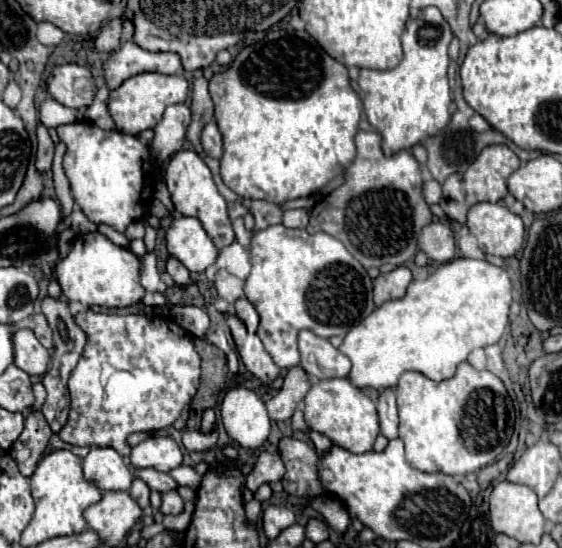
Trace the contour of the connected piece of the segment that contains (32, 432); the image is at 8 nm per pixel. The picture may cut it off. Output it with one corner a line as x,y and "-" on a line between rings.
32,410
26,414
26,426
24,426
24,432
20,436
26,438
24,446
30,448
30,456
18,468
24,476
32,476
32,472
36,470
36,464
42,460
42,454
50,442
50,436
52,436
52,430
48,428
40,410

